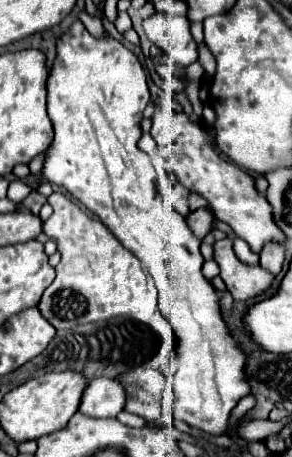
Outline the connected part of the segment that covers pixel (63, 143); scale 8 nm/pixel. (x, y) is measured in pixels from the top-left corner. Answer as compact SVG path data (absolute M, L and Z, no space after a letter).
M77 21L77 23L71 25L69 33L65 33L65 35L57 41L57 61L55 61L53 71L51 71L51 75L49 75L47 91L49 91L49 95L47 95L47 113L49 113L49 119L51 119L53 129L55 129L55 139L53 139L53 145L49 147L49 151L47 151L43 175L45 175L49 181L57 183L59 187L65 187L65 189L67 189L75 199L79 199L93 215L97 215L99 221L101 221L101 223L103 223L103 225L105 225L105 227L107 227L107 229L109 229L109 231L111 231L111 233L131 251L131 253L135 253L135 255L139 257L141 265L151 273L151 277L153 277L153 281L155 281L155 287L159 289L159 309L161 309L163 317L171 323L171 329L173 329L173 333L175 333L175 337L177 337L177 347L175 347L177 373L175 373L173 379L171 379L173 385L175 385L175 393L177 393L175 417L177 417L179 421L183 421L183 423L187 423L187 425L191 425L191 427L195 427L195 429L207 433L207 435L223 435L223 433L227 433L227 431L229 431L229 417L231 417L231 411L235 409L235 405L237 405L237 401L239 401L241 397L245 397L245 395L251 393L249 381L247 381L247 377L245 377L247 355L243 353L243 349L239 347L239 343L231 337L229 327L225 325L225 321L223 321L223 317L221 317L219 297L217 297L217 293L215 293L215 287L213 287L211 281L205 279L203 273L201 273L201 267L203 267L203 261L205 261L203 255L201 255L201 251L199 251L201 239L189 229L187 219L185 219L183 215L177 215L177 213L175 213L175 217L169 217L169 215L165 215L165 213L159 213L162 209L162 201L157 194L157 173L152 165L151 159L152 155L157 153L157 144L150 132L143 133L141 136L141 127L139 127L139 123L141 123L141 119L143 119L143 109L145 109L145 105L149 103L147 77L145 77L145 71L143 71L139 59L137 59L129 49L125 49L119 41L115 41L113 37L105 37L105 39L95 39L95 37L91 37L89 31L83 27L83 23Z

